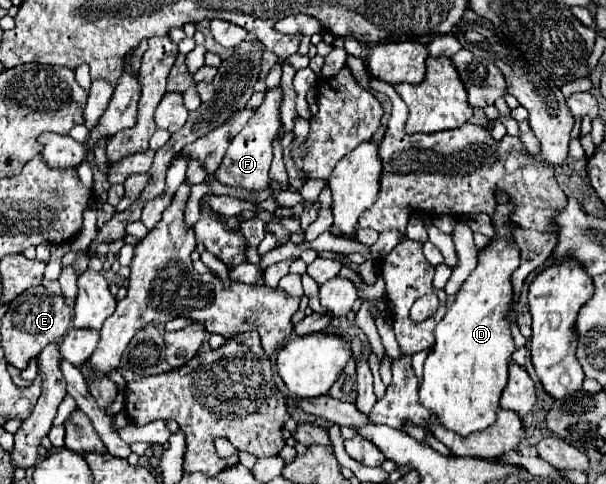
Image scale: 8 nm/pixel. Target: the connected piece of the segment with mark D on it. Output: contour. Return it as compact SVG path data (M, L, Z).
M514 202L498 204L496 212L492 214L492 226L496 230L490 244L482 250L478 250L478 264L466 278L466 282L460 286L456 294L456 302L448 308L446 316L440 320L440 324L434 328L436 342L424 362L424 378L420 384L420 402L426 406L432 414L438 414L438 420L444 428L454 430L460 436L468 436L472 432L480 432L494 424L496 412L498 412L498 400L500 394L508 382L508 364L512 358L512 352L516 350L510 334L510 320L508 314L512 310L514 302L514 288L510 282L512 272L520 266L520 252L518 246L512 240L512 212Z

